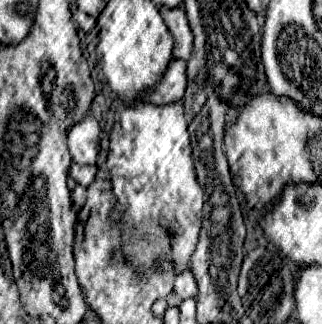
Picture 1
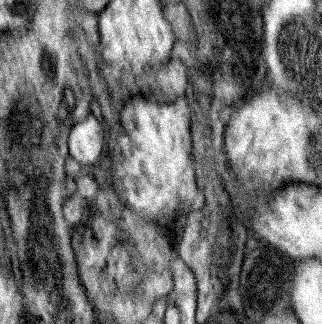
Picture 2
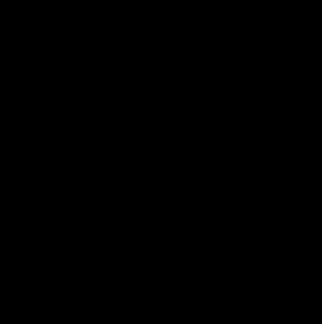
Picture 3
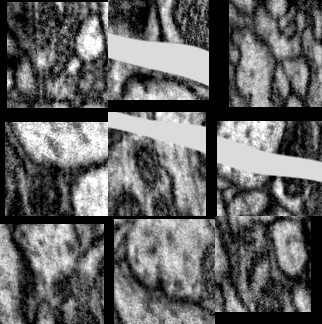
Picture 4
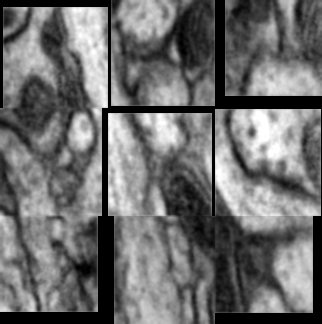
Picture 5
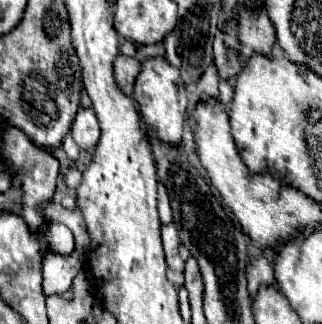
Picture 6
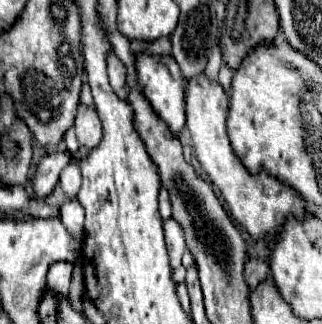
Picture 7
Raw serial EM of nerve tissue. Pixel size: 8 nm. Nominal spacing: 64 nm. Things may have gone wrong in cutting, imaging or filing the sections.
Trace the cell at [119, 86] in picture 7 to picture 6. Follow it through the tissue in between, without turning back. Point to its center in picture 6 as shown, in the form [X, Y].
[126, 72]

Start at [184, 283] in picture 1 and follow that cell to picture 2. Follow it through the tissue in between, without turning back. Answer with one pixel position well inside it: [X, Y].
[186, 282]

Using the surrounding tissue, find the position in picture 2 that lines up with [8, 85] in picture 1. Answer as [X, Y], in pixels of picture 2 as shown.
[8, 85]

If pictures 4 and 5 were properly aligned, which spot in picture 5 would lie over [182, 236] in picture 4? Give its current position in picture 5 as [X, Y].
[284, 116]

